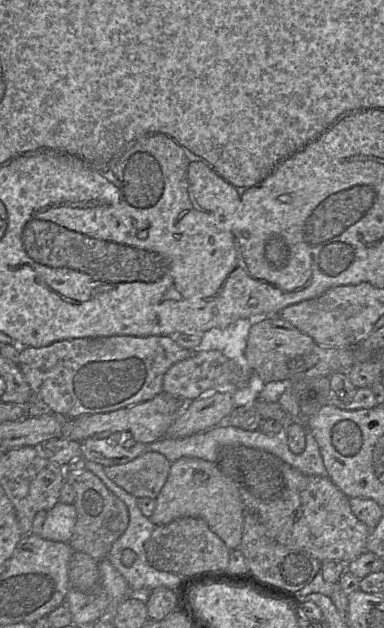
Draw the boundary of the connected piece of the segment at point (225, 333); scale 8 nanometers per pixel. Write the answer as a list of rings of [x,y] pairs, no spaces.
[[[252,316],[240,319],[226,328],[212,328],[202,334],[202,341],[197,350],[217,350],[225,357],[235,362],[243,374],[243,382],[248,383],[249,370],[245,358],[245,349],[250,328],[261,318],[267,316]]]

